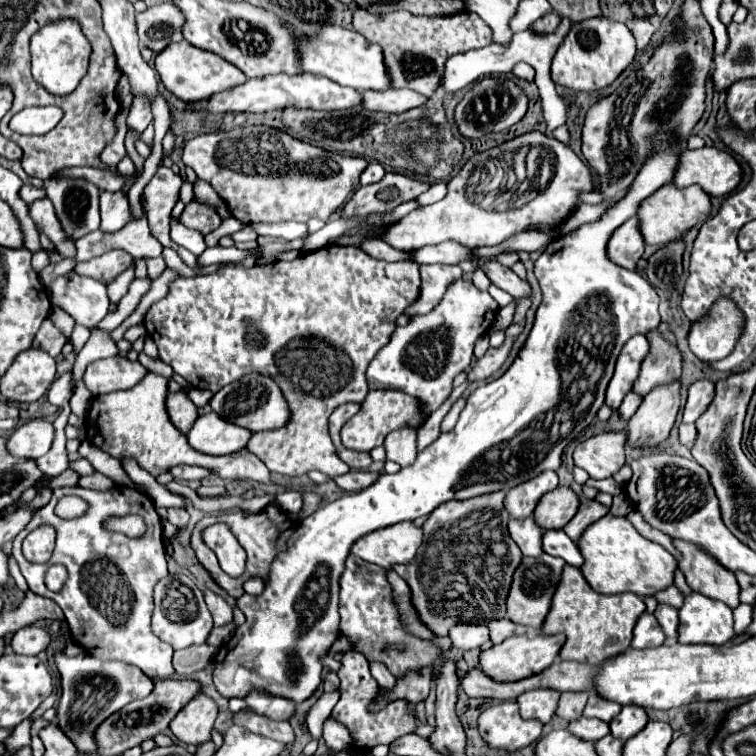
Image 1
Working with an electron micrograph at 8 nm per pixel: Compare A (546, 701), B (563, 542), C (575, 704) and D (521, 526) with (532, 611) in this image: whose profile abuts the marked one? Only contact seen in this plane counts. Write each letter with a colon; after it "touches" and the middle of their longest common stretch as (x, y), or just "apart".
A: apart
B: touches (556, 556)
C: apart
D: touches (532, 556)

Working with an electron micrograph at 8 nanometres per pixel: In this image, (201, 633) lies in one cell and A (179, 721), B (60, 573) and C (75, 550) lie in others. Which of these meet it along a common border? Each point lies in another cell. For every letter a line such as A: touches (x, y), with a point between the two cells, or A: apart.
A: apart
B: apart
C: touches (153, 613)

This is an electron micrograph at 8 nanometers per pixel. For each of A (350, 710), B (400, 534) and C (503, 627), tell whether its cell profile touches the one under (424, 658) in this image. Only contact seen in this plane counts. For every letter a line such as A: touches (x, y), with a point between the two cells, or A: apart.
A: touches (362, 653)
B: touches (368, 562)
C: apart

